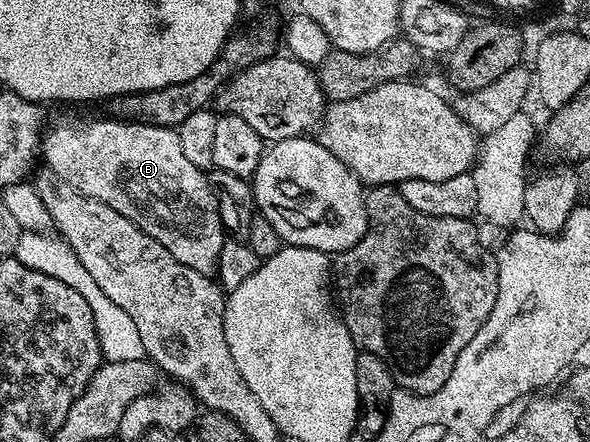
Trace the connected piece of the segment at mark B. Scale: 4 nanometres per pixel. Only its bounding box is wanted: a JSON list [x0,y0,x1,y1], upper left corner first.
[42,116,226,274]

